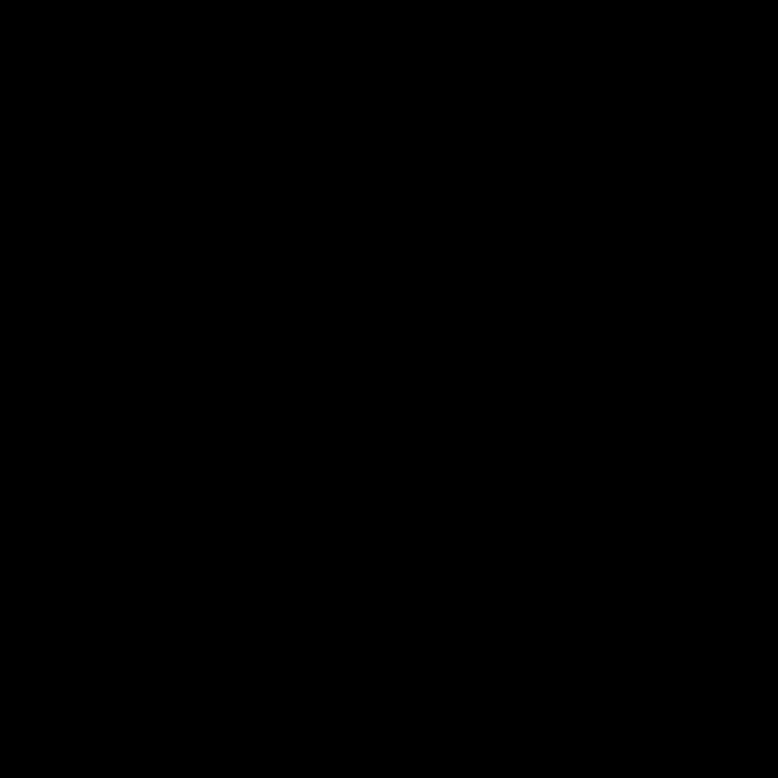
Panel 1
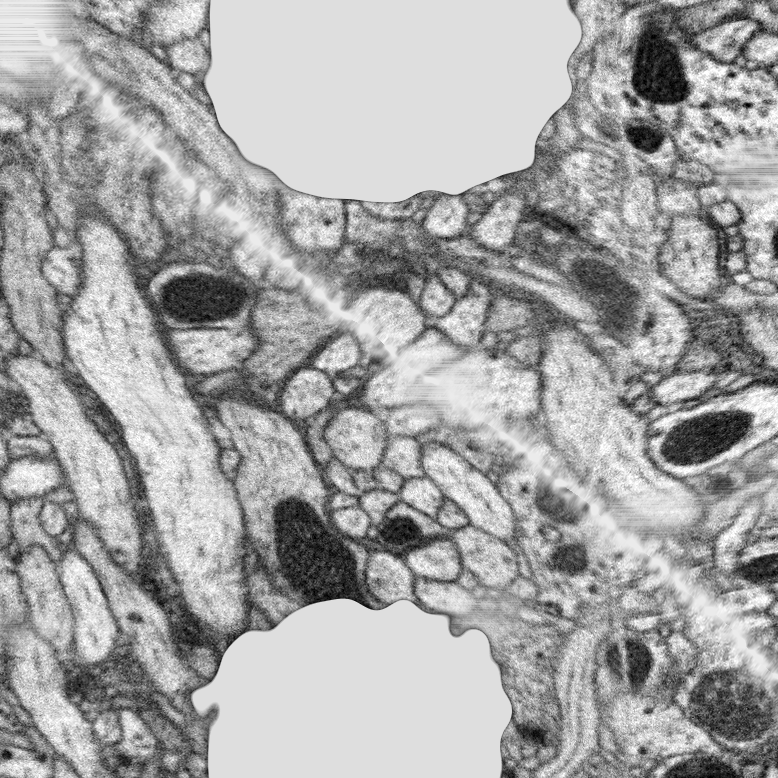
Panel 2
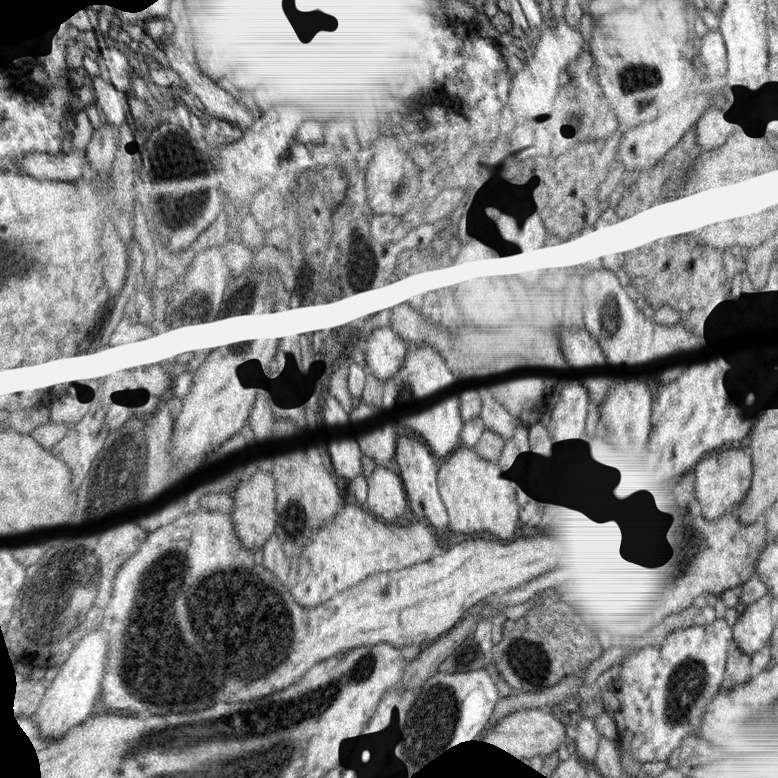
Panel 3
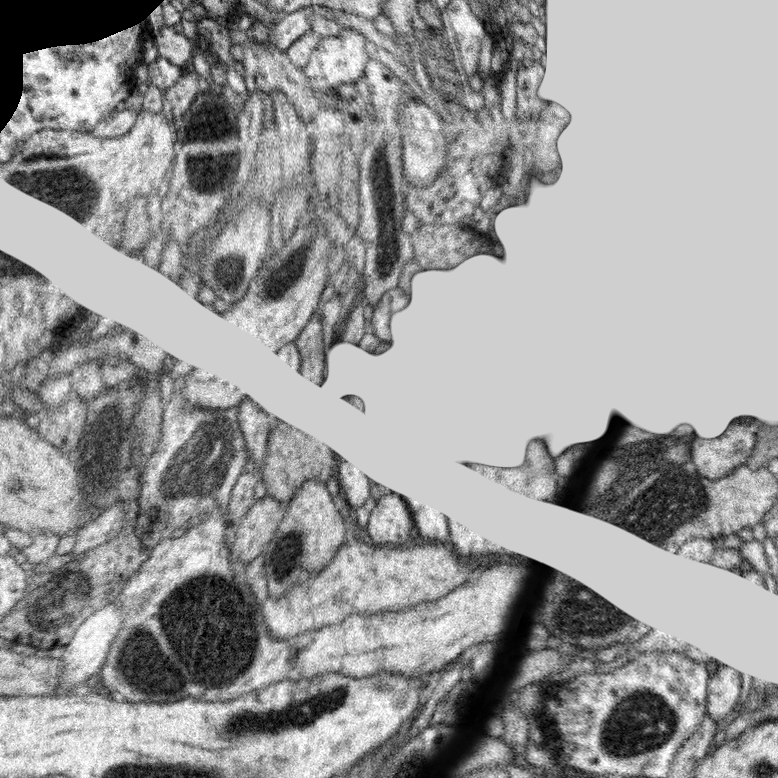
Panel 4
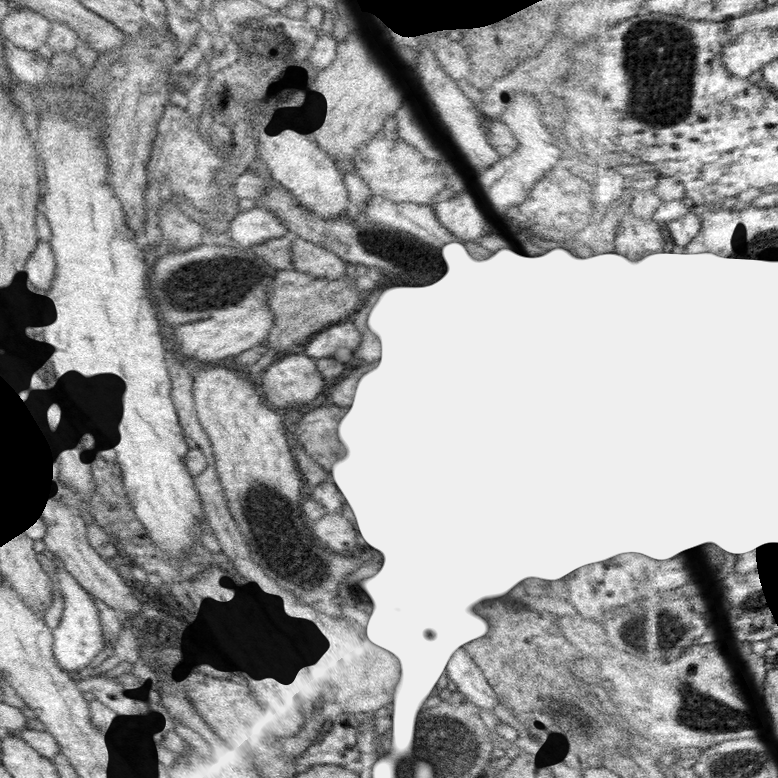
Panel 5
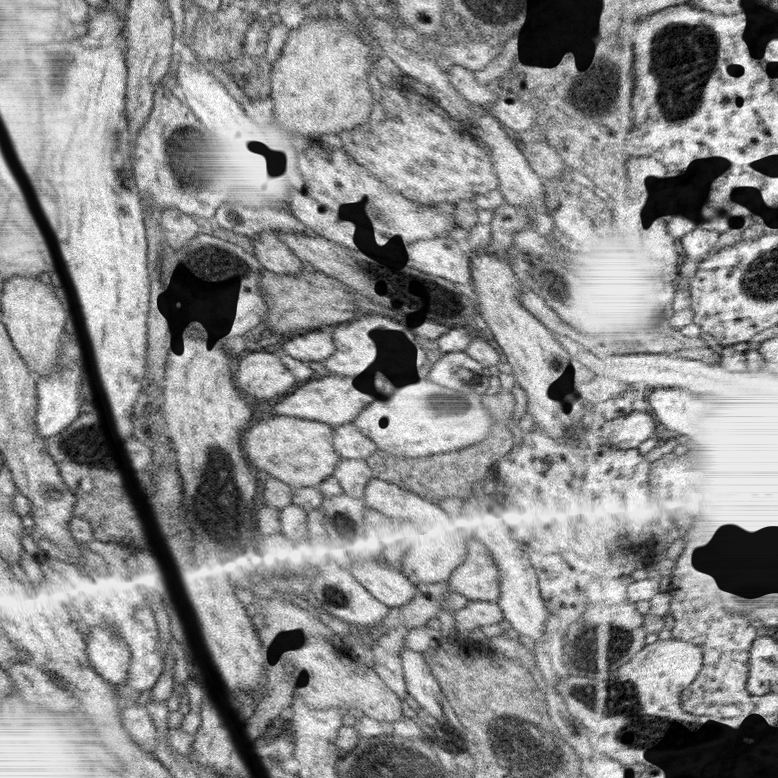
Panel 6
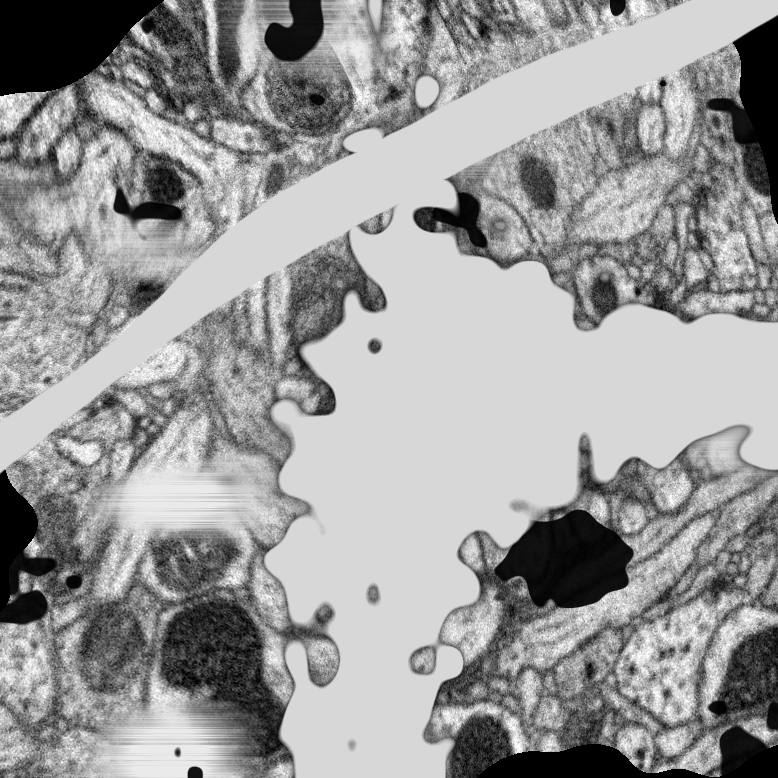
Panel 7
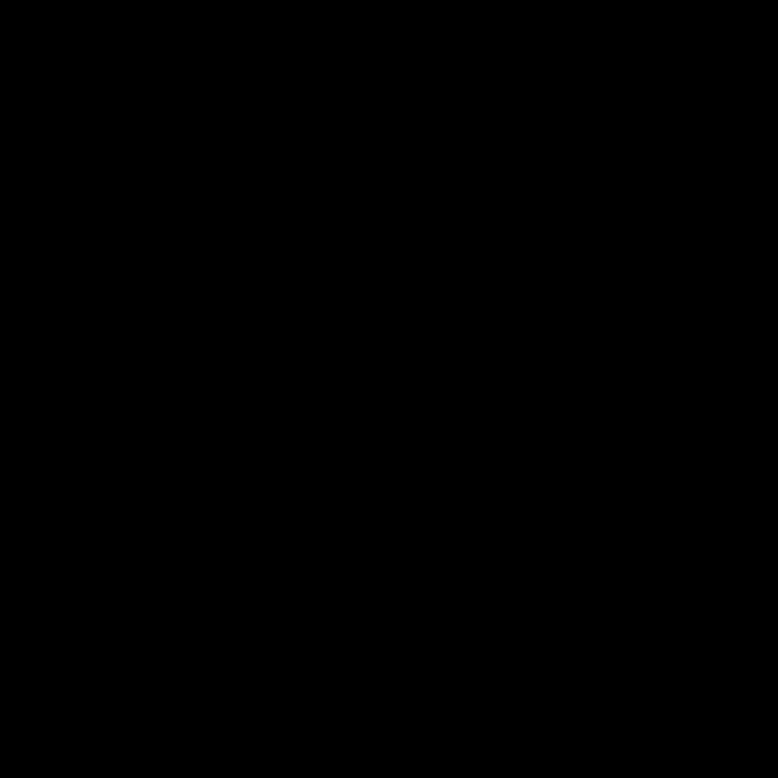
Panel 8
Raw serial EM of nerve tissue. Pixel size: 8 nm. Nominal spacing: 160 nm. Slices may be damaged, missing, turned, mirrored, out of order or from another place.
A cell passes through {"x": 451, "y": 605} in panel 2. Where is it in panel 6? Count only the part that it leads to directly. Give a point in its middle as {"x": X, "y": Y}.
{"x": 389, "y": 586}

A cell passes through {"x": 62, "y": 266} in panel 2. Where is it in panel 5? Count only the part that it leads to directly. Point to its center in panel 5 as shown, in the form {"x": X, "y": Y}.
{"x": 40, "y": 267}

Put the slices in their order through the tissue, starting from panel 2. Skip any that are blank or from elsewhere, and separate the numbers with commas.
2, 5, 6, 4, 3, 7

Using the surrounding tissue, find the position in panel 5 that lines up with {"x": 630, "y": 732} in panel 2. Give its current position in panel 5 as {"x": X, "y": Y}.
{"x": 654, "y": 717}

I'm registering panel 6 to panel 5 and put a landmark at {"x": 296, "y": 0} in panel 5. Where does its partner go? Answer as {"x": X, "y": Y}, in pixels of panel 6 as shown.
{"x": 250, "y": 12}

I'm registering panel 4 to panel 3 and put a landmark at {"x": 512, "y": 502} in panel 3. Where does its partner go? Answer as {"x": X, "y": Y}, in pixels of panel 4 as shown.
{"x": 555, "y": 486}

